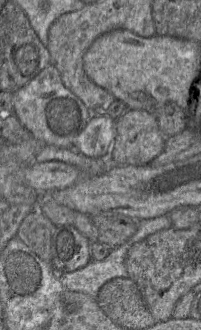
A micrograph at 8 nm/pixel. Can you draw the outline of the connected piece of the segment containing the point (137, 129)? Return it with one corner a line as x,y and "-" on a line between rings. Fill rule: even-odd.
128,109
116,118
116,137
110,152
117,166
139,166
150,163
164,149
165,135
153,113

